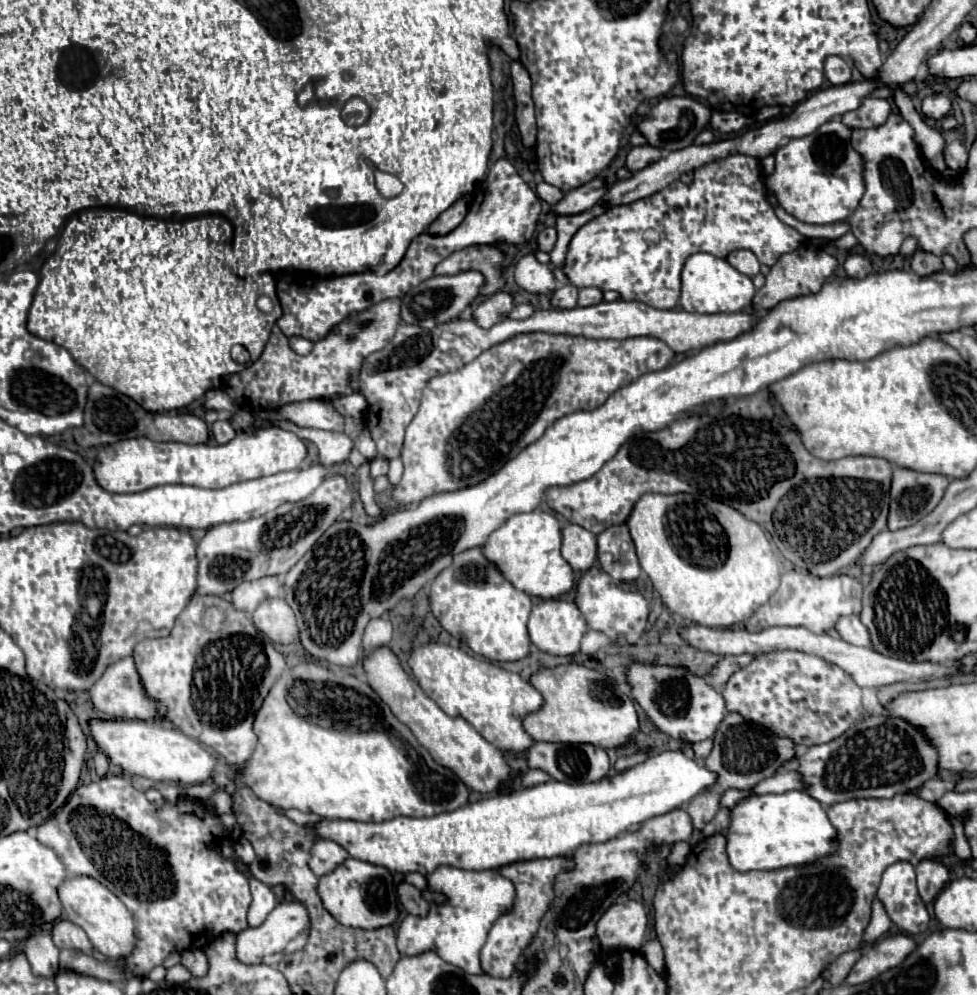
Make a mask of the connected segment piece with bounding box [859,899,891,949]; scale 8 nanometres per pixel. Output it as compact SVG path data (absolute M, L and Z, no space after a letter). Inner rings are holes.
M875 899L873 901L873 917L871 917L871 921L869 921L869 925L867 925L865 933L863 933L863 939L861 939L859 947L863 949L865 945L875 943L881 935L885 935L889 931L889 927L891 927L891 921L889 921L889 917L887 917L881 901Z

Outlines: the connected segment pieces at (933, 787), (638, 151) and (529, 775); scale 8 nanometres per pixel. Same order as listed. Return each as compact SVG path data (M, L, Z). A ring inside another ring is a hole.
M931 779L929 783L925 783L925 787L921 787L921 791L917 791L917 795L921 795L927 801L937 801L945 791L955 789L957 783L953 781L945 781L945 779Z
M649 145L633 147L625 159L625 167L627 171L635 173L635 171L645 169L647 165L653 165L655 161L659 161L659 157L661 157L661 151L657 151L655 147L649 147Z
M529 769L529 771L523 775L521 783L523 783L525 787L533 787L533 785L537 785L537 783L545 783L545 781L549 781L549 779L551 779L551 777L549 777L545 771Z

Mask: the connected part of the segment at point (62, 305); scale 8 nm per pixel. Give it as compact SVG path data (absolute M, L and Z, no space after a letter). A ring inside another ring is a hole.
M99 207L99 209L79 211L67 221L67 225L61 233L57 251L53 253L53 257L47 259L47 263L41 269L41 283L37 287L37 293L35 293L31 311L29 311L27 329L41 339L43 339L43 333L47 333L45 337L49 337L53 343L65 347L71 353L71 357L83 369L87 369L99 383L113 387L115 391L131 397L135 403L139 403L141 407L145 407L151 413L165 413L165 411L187 407L195 399L201 399L209 389L217 389L219 383L225 381L229 375L245 369L245 365L239 365L231 359L229 351L233 345L237 345L237 343L245 345L251 353L251 361L259 359L259 355L265 349L265 343L271 335L273 325L281 317L281 305L277 301L275 281L271 275L267 275L263 279L239 279L235 275L237 261L235 261L235 255L231 249L231 241L233 241L233 227L221 215L199 215L199 217L189 217L183 221L167 221L167 219L155 219L155 217L139 217L137 213L131 213L127 209ZM263 293L275 301L275 309L271 313L261 313L255 305L257 295L263 295Z

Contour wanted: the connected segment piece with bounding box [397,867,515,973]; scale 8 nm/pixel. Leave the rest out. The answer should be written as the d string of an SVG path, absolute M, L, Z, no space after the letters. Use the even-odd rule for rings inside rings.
M437 867L431 875L427 875L427 889L433 893L443 893L447 897L445 903L431 903L429 913L425 917L407 915L397 931L397 949L401 955L419 955L425 951L437 953L441 959L445 959L451 965L461 967L469 973L481 973L479 967L479 951L487 939L487 933L493 925L493 921L505 913L513 905L513 883L499 875L499 871L463 871L457 867Z

